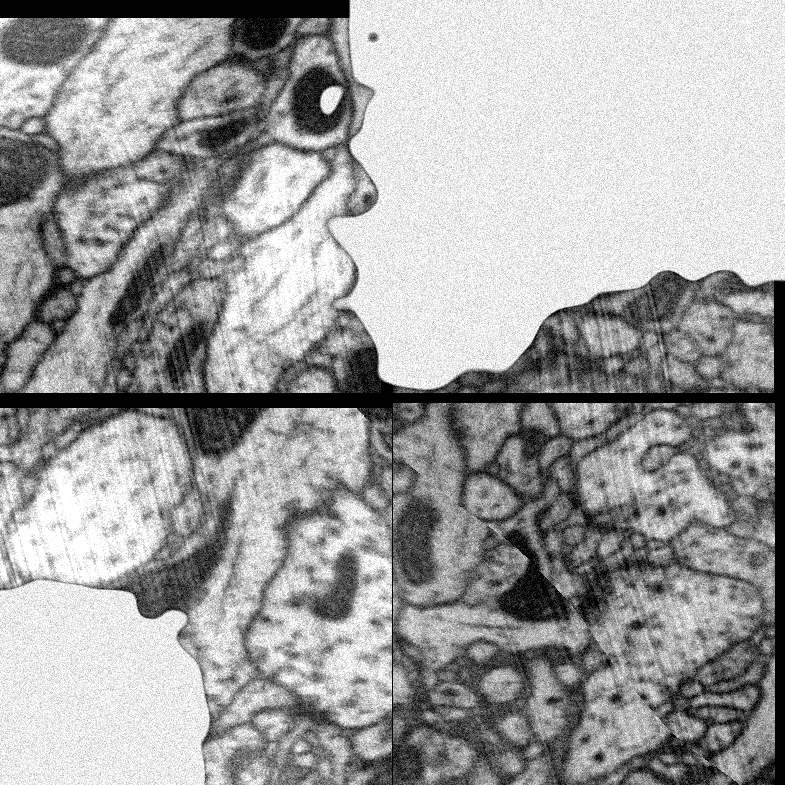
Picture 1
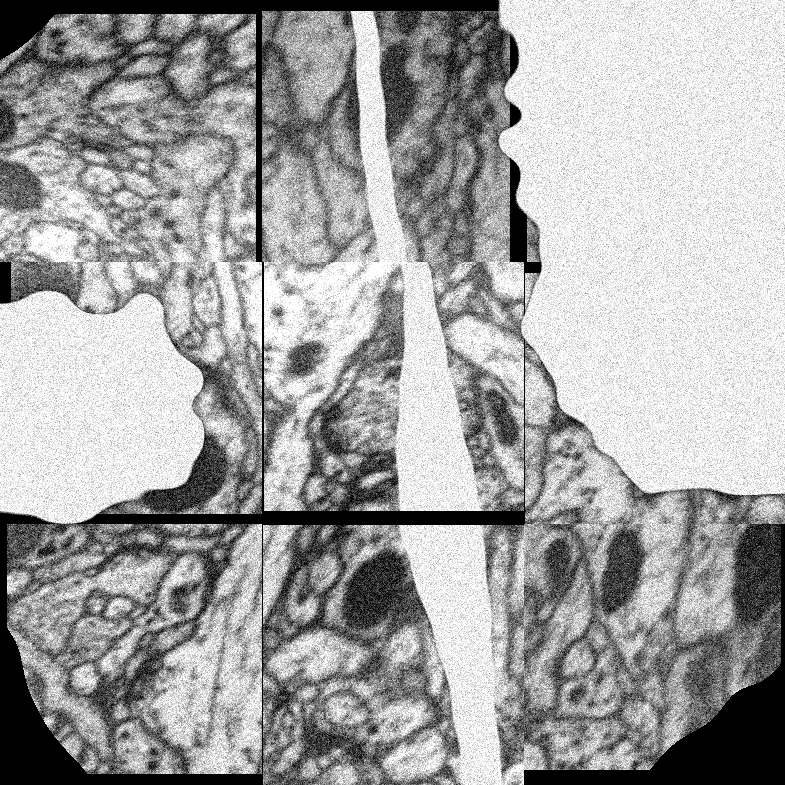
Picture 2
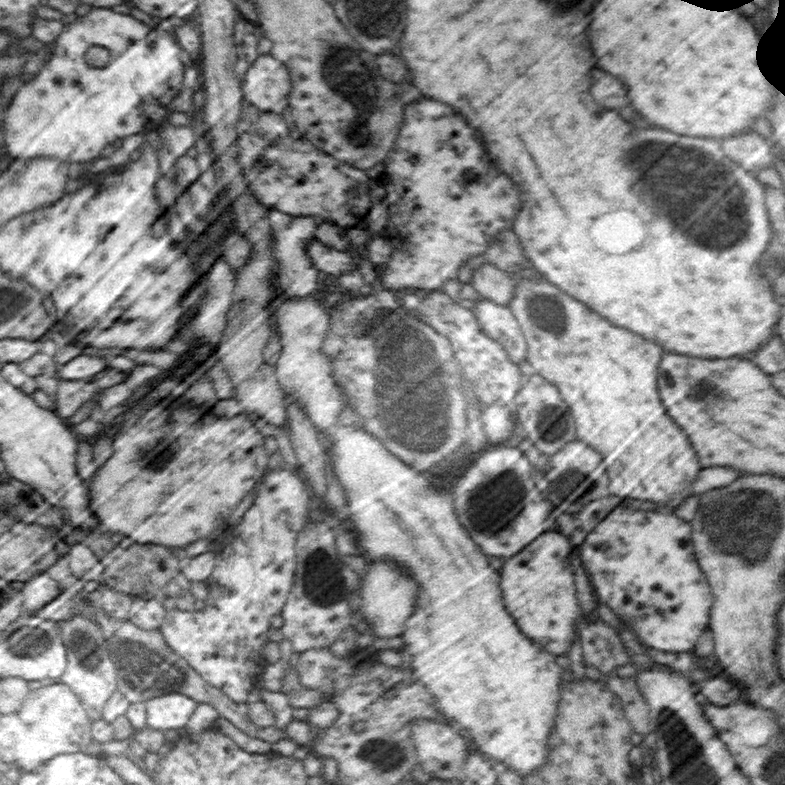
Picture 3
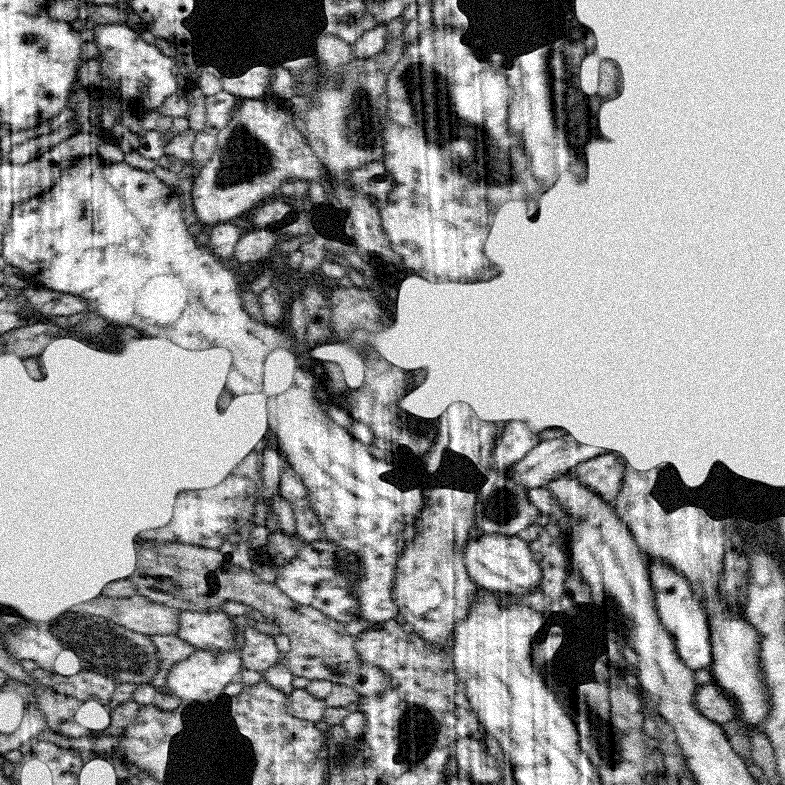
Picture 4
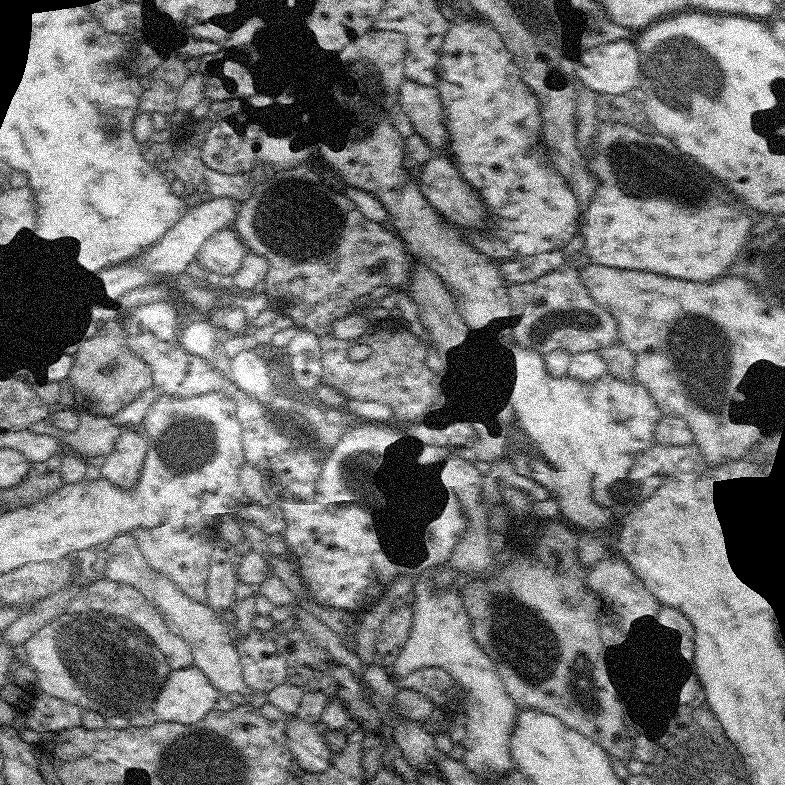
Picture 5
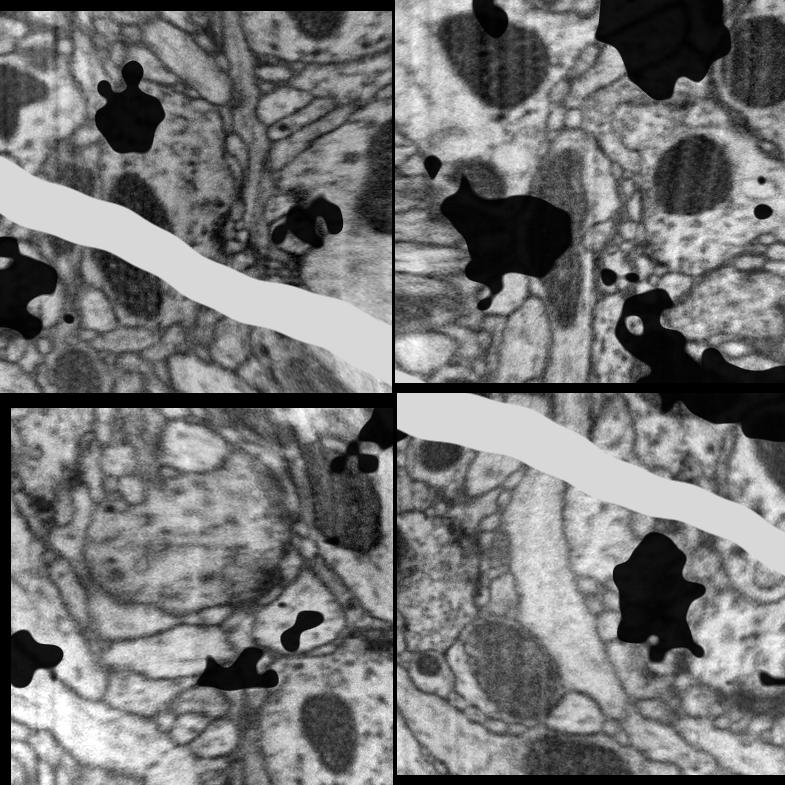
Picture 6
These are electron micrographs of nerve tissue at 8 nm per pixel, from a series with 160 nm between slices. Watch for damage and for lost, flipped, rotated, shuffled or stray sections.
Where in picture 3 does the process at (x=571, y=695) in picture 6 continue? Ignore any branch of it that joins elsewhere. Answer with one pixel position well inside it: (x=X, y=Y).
(x=171, y=711)

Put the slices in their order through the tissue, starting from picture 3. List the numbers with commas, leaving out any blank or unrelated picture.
3, 1, 4, 2, 5, 6

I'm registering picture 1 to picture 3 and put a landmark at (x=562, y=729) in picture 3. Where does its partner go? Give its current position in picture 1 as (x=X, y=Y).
(x=208, y=355)

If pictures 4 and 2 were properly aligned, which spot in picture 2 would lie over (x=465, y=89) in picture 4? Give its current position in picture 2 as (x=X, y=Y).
(x=649, y=542)

